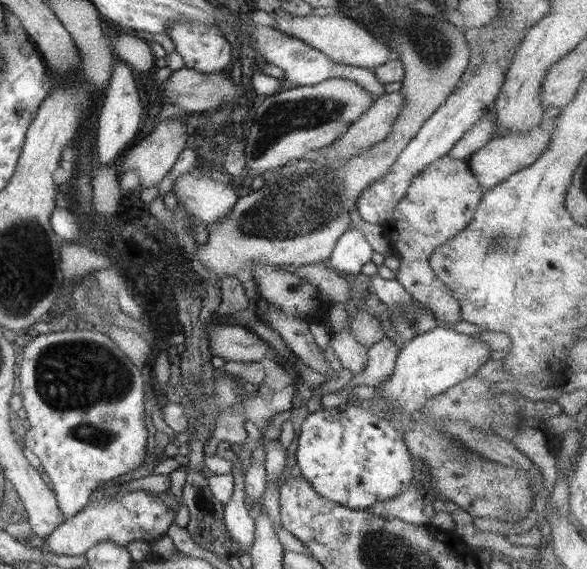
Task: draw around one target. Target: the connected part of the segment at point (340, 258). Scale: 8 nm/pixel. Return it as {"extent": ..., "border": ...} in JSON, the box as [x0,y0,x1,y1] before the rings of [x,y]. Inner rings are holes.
{"extent":[325,224,373,275],"border":[[[351,224],[348,231],[343,233],[339,243],[325,262],[327,267],[341,275],[359,275],[361,267],[371,261],[373,249],[363,233]]]}

